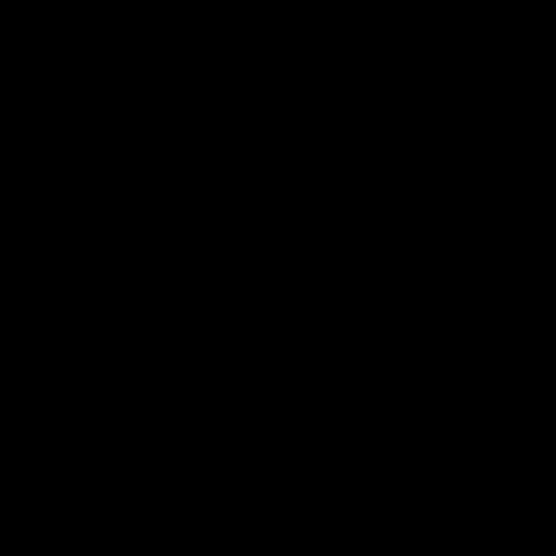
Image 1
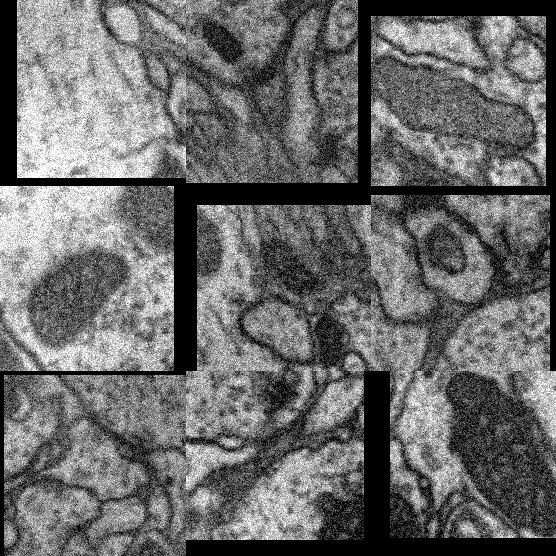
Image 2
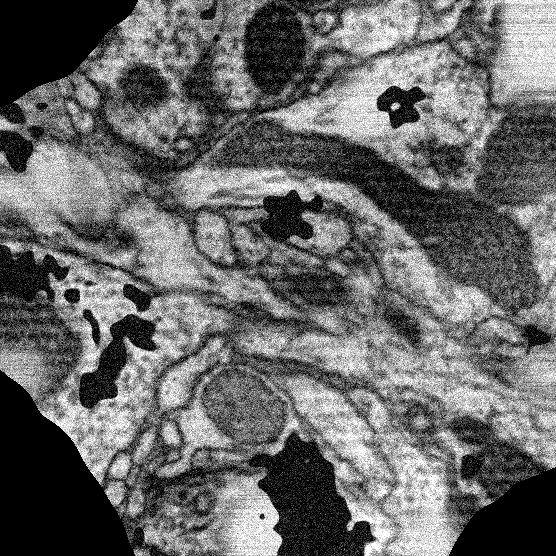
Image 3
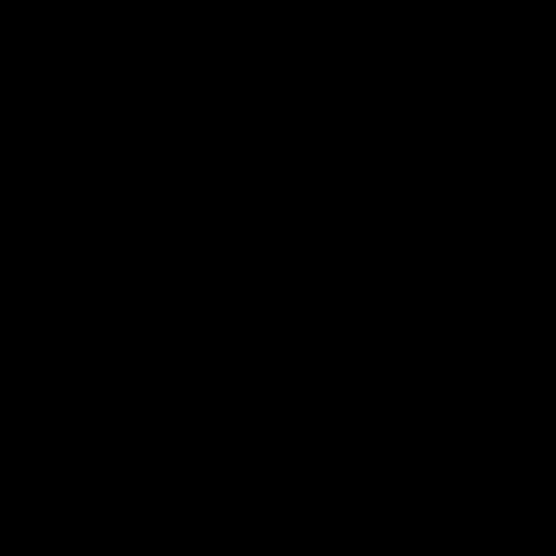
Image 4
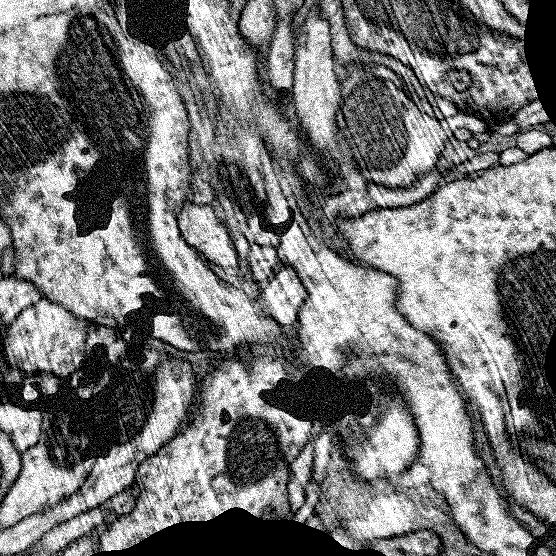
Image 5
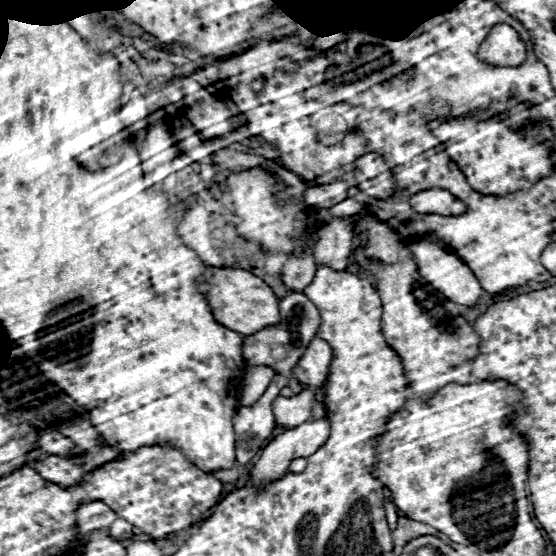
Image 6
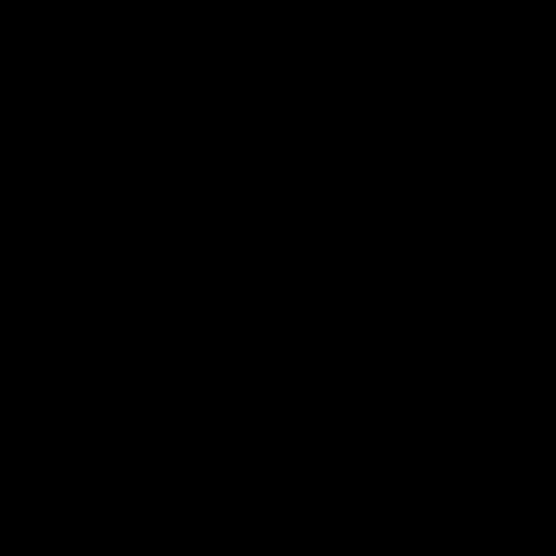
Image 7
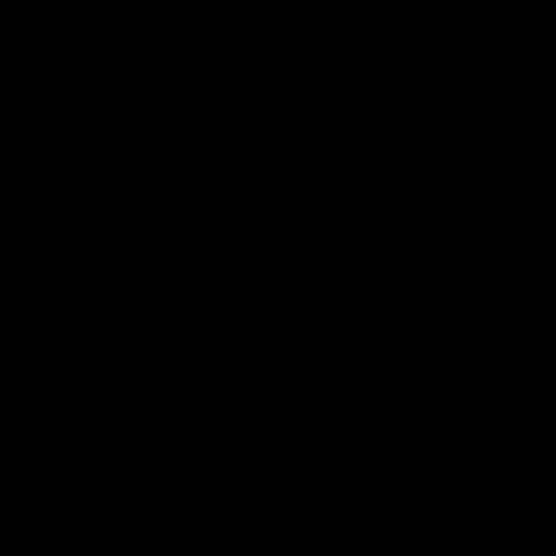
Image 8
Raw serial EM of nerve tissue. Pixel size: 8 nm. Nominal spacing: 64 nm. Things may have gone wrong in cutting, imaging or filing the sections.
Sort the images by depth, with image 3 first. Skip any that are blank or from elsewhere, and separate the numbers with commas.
3, 5, 2, 6

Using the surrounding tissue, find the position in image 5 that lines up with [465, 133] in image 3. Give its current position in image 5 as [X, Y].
[55, 183]

